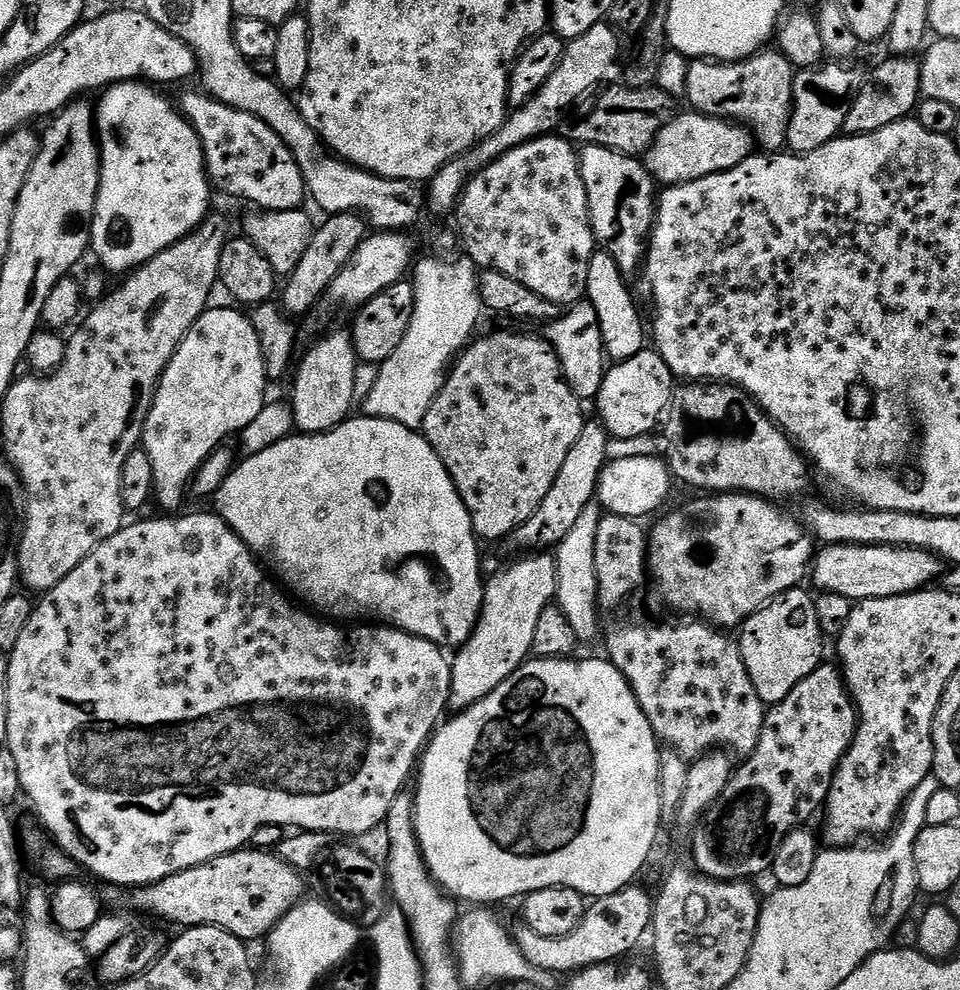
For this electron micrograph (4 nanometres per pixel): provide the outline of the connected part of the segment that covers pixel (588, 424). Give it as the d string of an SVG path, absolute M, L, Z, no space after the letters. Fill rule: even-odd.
M598 418L585 419L582 434L570 449L570 455L566 458L554 486L550 486L550 494L546 494L539 510L514 533L517 546L524 548L520 550L552 550L562 542L562 538L566 538L566 534L570 534L582 510L586 510L586 506L597 499L596 485L600 483L604 465L609 461L606 454L609 439L603 422Z

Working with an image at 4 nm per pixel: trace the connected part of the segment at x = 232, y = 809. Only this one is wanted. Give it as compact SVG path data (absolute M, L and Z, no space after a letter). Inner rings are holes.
M215 511L192 512L189 516L176 516L180 514L160 515L164 516L158 517L157 520L140 520L137 524L125 523L124 527L118 530L118 534L106 538L106 542L99 544L83 562L74 566L74 570L70 570L70 574L66 574L66 578L62 578L62 582L58 582L58 586L54 586L49 592L43 593L35 601L30 614L30 622L26 622L14 650L7 653L8 685L10 686L8 692L10 710L8 712L8 725L6 725L8 731L7 748L18 761L20 791L26 797L26 800L28 796L29 802L36 807L36 812L40 815L41 820L39 820L39 823L46 829L47 835L52 837L58 843L58 846L76 861L81 869L89 868L98 879L105 880L108 884L121 884L125 890L131 890L142 888L146 884L156 884L162 878L173 876L182 870L190 870L194 866L202 866L219 856L241 851L245 846L251 845L256 831L267 824L281 826L293 824L293 829L296 830L327 832L329 834L337 832L340 836L364 836L367 832L374 831L379 824L381 827L388 819L390 806L394 806L394 798L398 798L401 792L405 791L407 784L404 783L407 782L408 775L411 772L413 775L428 741L431 740L433 732L436 731L445 715L445 713L443 714L444 710L449 709L448 699L452 689L452 665L445 649L441 645L430 643L429 640L411 636L409 632L401 632L398 628L341 626L331 619L321 618L319 615L313 614L307 607L297 603L267 571L264 573L260 569L262 564L256 553L249 550L248 543L242 538L238 538L238 534L234 534L232 527Z

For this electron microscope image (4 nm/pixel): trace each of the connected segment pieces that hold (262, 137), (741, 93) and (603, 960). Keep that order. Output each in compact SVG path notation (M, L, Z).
M197 90L188 92L181 100L178 100L178 107L185 118L194 126L198 138L204 147L204 164L208 168L208 179L217 193L225 192L228 196L241 196L249 200L252 206L266 212L294 212L305 207L306 189L302 170L298 162L294 162L294 154L286 150L286 142L266 126L254 114L246 114L242 110L234 110L222 102L213 100L207 92Z
M761 50L745 60L731 62L713 62L711 60L693 59L686 74L684 96L695 111L704 116L718 116L722 120L743 124L752 133L755 143L760 144L765 153L776 154L787 145L790 114L792 113L792 64L778 50Z
M629 886L618 890L609 896L602 896L593 899L590 904L590 915L585 923L579 928L574 929L568 936L561 936L560 939L546 938L542 934L534 934L530 926L525 923L519 925L520 929L515 929L514 939L517 946L522 950L526 962L530 966L540 969L541 972L555 972L557 974L575 974L581 972L584 968L589 968L595 964L611 964L613 962L623 961L623 956L627 952L632 952L640 944L640 939L649 935L652 927L652 918L654 915L654 896L650 891L644 888Z

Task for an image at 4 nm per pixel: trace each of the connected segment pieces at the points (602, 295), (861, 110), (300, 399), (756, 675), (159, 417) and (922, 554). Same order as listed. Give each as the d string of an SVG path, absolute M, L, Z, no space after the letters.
M598 250L591 256L589 273L587 275L587 303L594 306L598 315L599 329L602 330L605 353L614 362L628 360L645 349L646 324L638 312L636 302L624 280L624 270L613 256L603 250Z
M889 55L861 83L855 100L846 114L844 132L850 136L870 134L874 130L882 130L882 126L890 126L894 122L911 117L915 113L921 99L920 60L912 56Z
M351 331L328 332L304 357L295 365L294 376L296 372L296 381L292 384L292 397L290 403L292 406L292 423L297 433L305 436L322 434L329 432L339 426L341 422L349 419L353 415L352 403L357 403L358 393L354 390L354 382L358 375L358 357L354 346L352 345Z
M803 587L791 588L789 592L773 600L772 603L759 608L738 629L738 643L742 662L746 662L746 674L750 674L750 682L754 682L754 690L758 690L758 698L762 698L765 706L782 702L782 698L786 698L786 694L790 694L790 690L794 690L794 686L798 686L802 678L814 674L814 670L820 667L825 659L826 637L818 622L816 601L813 593L804 591Z
M209 307L190 326L186 338L178 346L174 358L166 366L156 385L156 393L152 399L152 409L144 423L142 447L150 454L150 462L154 465L155 503L160 503L164 510L176 510L184 500L184 492L189 491L196 471L210 458L214 449L221 447L228 439L243 432L254 418L260 416L266 403L264 391L270 387L270 381L264 369L262 346L258 342L258 334L254 330L251 319L244 316L235 307Z
M826 544L815 553L810 580L817 584L820 592L842 594L842 598L850 598L853 602L894 598L927 589L931 580L939 581L942 576L940 564L941 557L917 548Z

